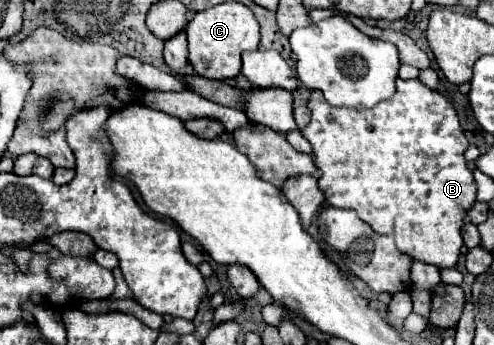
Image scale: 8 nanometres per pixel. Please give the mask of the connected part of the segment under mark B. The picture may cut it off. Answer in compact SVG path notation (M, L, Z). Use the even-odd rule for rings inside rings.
M398 79L396 81L396 93L386 99L386 101L380 101L378 105L374 105L372 109L366 109L366 107L332 107L328 105L328 101L324 99L324 95L320 91L312 91L310 99L308 99L308 109L312 113L312 119L310 123L302 129L302 135L310 141L312 145L312 153L314 153L314 161L316 161L316 167L320 169L320 177L318 177L318 185L320 189L324 191L326 195L326 203L332 205L332 207L338 207L338 209L352 209L356 211L356 215L368 223L374 233L378 235L394 235L394 241L396 241L396 247L410 255L412 259L416 261L424 261L424 263L430 263L430 265L436 265L438 269L444 269L444 267L456 267L456 261L460 257L460 249L462 249L462 235L460 235L460 227L464 225L464 217L466 213L472 209L472 205L476 203L476 183L474 183L474 177L472 177L472 169L470 165L466 163L464 159L464 153L466 149L470 147L462 127L460 127L460 121L458 121L458 115L452 107L452 103L440 95L438 91L432 91L428 89L422 81L418 79L410 79L410 81L402 81Z

